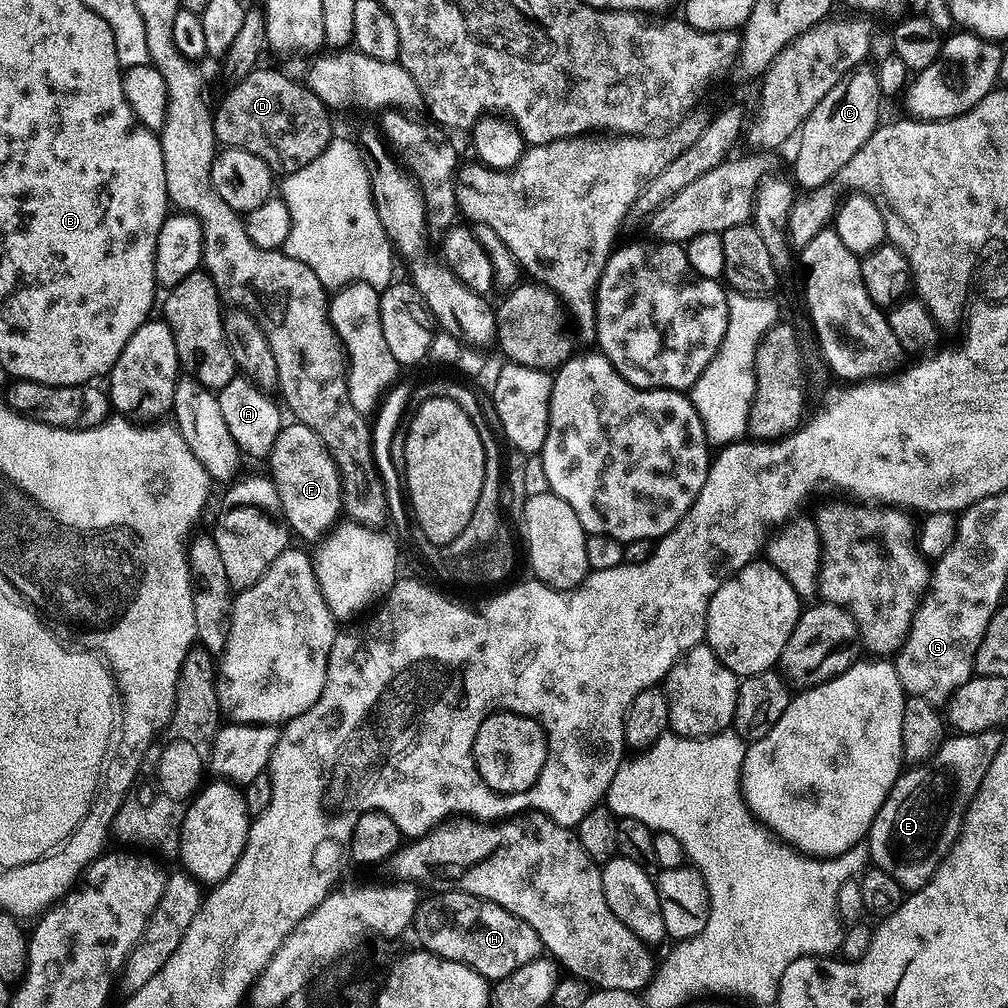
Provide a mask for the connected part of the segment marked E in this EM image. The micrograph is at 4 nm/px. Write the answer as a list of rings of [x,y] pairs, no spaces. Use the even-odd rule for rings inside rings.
[[[996,730],[977,732],[975,736],[956,734],[951,738],[945,739],[940,749],[932,755],[931,766],[909,767],[897,778],[866,837],[871,863],[886,870],[886,874],[890,874],[890,878],[894,878],[894,882],[898,882],[906,890],[926,886],[926,882],[930,882],[930,878],[954,846],[960,836],[960,829],[964,827],[964,816],[968,813],[970,802],[976,797],[976,791],[982,786],[982,778],[986,778],[986,770],[990,770],[990,762],[994,762],[994,754],[998,754],[1005,739]]]

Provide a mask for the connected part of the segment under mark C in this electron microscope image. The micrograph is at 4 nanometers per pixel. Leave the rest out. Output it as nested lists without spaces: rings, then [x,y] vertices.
[[[861,66],[848,73],[846,79],[834,88],[804,120],[796,143],[798,150],[794,160],[795,183],[805,191],[825,187],[836,175],[848,167],[850,158],[868,141],[870,134],[881,123],[880,103],[882,97],[878,90],[876,73],[871,67]]]

